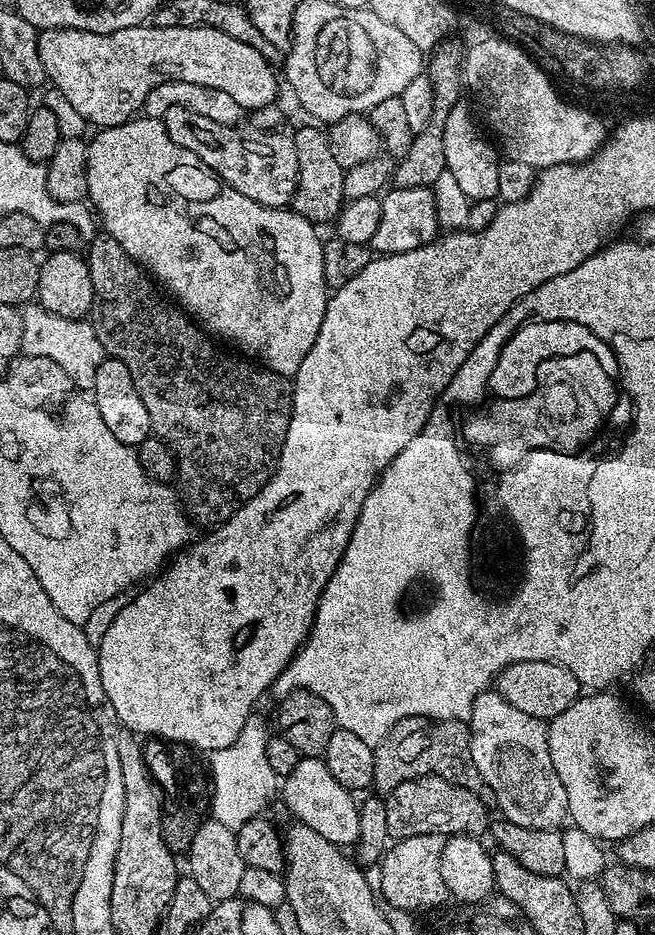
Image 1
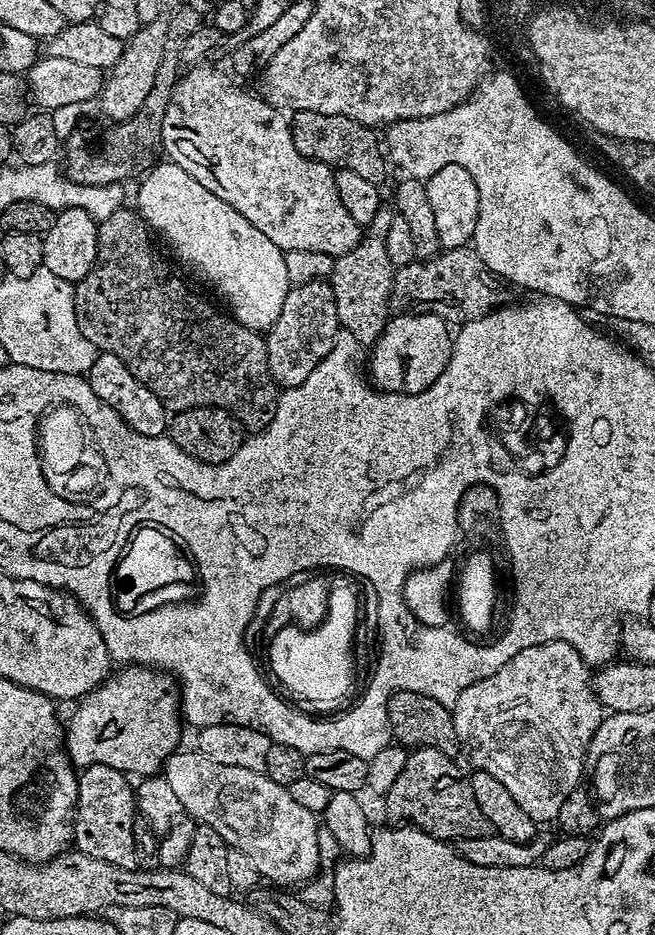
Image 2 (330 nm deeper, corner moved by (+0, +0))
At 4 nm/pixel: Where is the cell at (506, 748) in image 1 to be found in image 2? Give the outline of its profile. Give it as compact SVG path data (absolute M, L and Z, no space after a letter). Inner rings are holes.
M561 640L531 644L526 650L518 650L514 658L505 660L494 674L466 686L458 694L450 711L459 747L464 748L473 769L494 774L506 790L518 801L518 806L538 822L555 821L562 802L575 788L581 787L580 775L585 775L588 747L604 720L606 710L592 690L593 673L590 666L570 646Z

